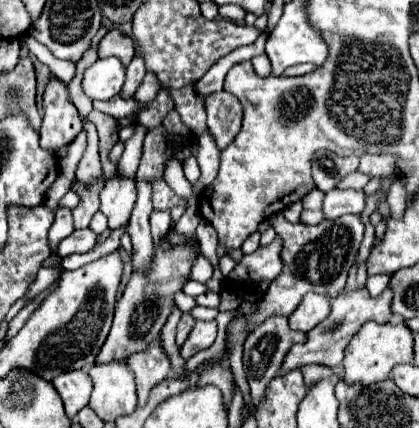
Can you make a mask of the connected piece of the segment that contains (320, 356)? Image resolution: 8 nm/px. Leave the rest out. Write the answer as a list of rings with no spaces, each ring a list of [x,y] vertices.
[[[366,288],[360,290],[360,292],[344,290],[338,298],[332,300],[330,316],[308,332],[306,342],[304,344],[294,344],[290,348],[290,352],[286,354],[278,374],[286,374],[290,370],[296,370],[296,368],[302,368],[302,366],[308,366],[308,364],[322,364],[322,366],[328,366],[328,368],[340,366],[342,364],[342,356],[344,356],[344,348],[348,346],[352,336],[362,328],[362,324],[366,324],[368,320],[388,322],[390,314],[392,314],[390,302],[392,302],[392,292],[390,290],[384,290],[378,298],[372,298]]]

